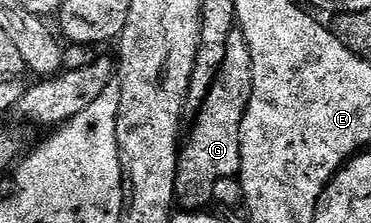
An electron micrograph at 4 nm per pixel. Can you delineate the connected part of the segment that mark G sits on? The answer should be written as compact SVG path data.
M235 29L226 42L226 56L222 66L218 68L218 75L214 79L214 84L210 87L210 92L206 97L206 102L202 104L201 111L193 120L194 128L190 131L190 140L185 140L178 156L178 176L174 186L175 196L190 199L193 195L209 192L214 184L222 179L233 179L240 169L240 125L246 112L246 101L250 98L250 50L248 49L242 32Z

